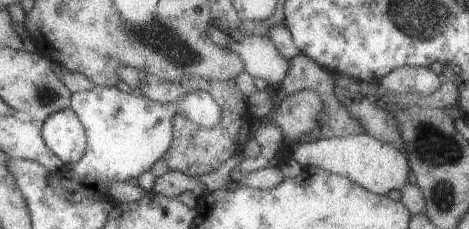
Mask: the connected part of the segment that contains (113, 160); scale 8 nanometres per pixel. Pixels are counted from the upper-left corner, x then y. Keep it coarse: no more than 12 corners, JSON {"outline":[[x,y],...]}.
{"outline":[[94,86],[71,94],[86,135],[48,178],[70,203],[107,197],[172,141],[174,113],[214,127],[205,91],[158,103]]}

